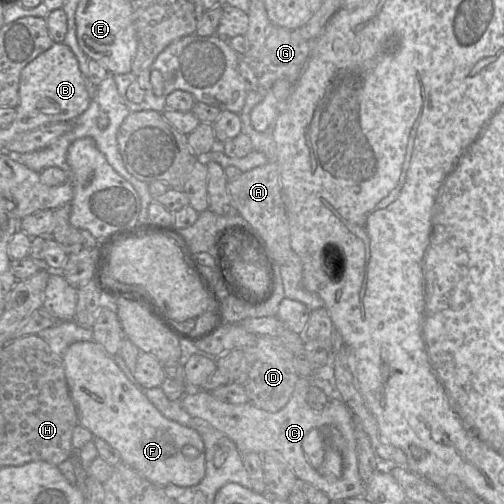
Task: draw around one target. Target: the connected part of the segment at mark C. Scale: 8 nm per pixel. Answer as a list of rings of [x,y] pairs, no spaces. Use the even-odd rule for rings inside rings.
[[[299,378],[290,400],[277,412],[259,409],[250,402],[238,405],[224,403],[203,389],[188,390],[180,404],[191,416],[207,421],[224,433],[241,453],[280,453],[298,480],[321,490],[331,501],[365,496],[367,485],[359,474],[355,427],[350,410],[338,396],[330,397],[324,410],[313,410],[306,400],[310,387],[309,379]],[[325,425],[336,426],[344,438],[343,468],[337,478],[324,477],[317,470],[323,464],[326,454],[326,445],[318,429]]]

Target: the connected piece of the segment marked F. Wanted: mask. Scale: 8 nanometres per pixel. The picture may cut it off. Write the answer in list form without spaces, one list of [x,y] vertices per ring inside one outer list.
[[[94,341],[75,342],[65,350],[62,359],[66,382],[77,408],[80,426],[91,431],[95,438],[108,442],[119,452],[123,463],[157,486],[192,487],[202,481],[206,473],[206,457],[201,436],[196,430],[163,416],[100,344]]]

